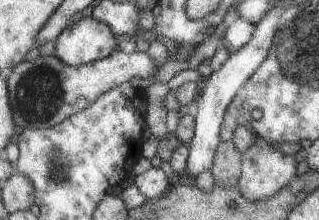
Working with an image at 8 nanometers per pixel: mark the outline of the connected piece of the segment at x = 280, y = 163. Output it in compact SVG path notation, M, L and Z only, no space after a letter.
M257 138L240 155L242 171L237 186L247 200L269 198L294 179L294 156L281 153L265 139Z

